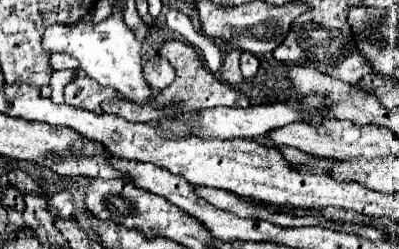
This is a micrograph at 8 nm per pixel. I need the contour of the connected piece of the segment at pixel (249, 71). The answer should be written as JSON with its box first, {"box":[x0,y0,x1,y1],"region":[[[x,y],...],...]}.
{"box":[241,53,259,79],"region":[[[243,53],[241,55],[241,73],[245,79],[253,77],[259,69],[259,59],[253,55],[253,53]]]}

